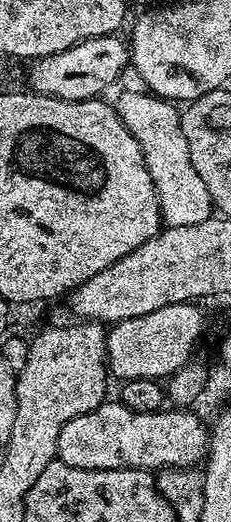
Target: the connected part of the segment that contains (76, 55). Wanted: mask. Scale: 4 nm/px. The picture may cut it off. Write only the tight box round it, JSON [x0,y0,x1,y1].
[29,34,131,100]

